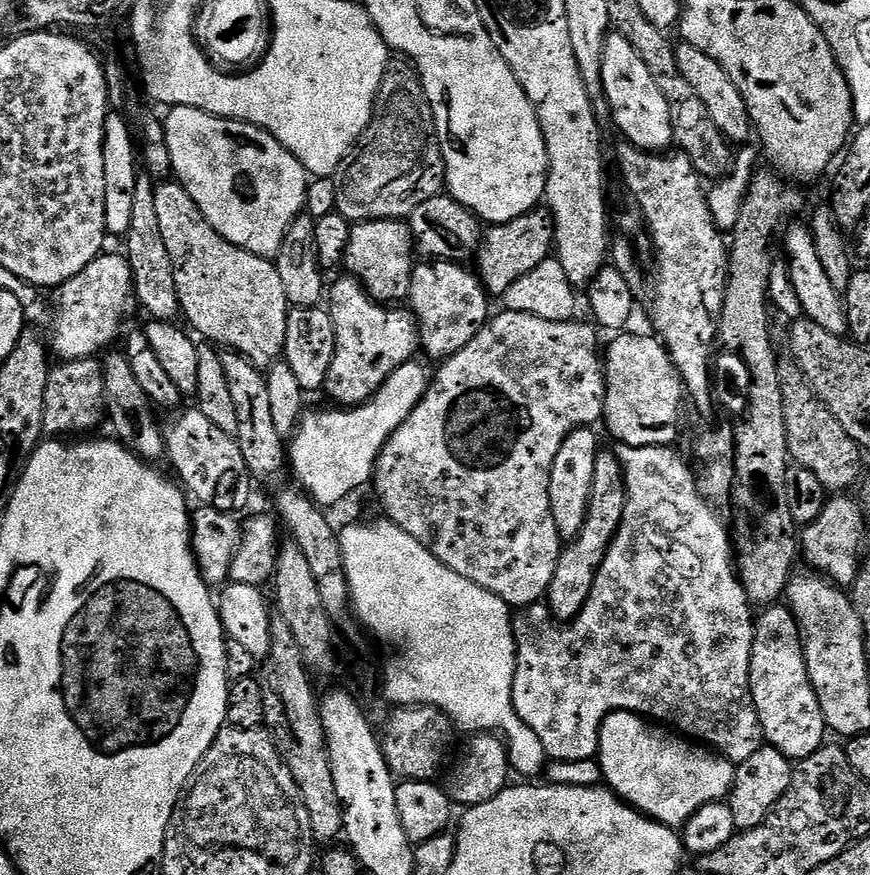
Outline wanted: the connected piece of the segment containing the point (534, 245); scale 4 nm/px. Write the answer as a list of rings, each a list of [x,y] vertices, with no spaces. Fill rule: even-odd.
[[[533,210],[526,213],[525,216],[519,216],[505,224],[489,227],[483,233],[480,250],[474,257],[474,268],[480,277],[480,283],[483,284],[485,292],[488,293],[489,297],[503,298],[523,275],[530,274],[536,266],[542,265],[545,259],[553,255],[555,242],[556,228],[552,224],[552,213],[547,210]]]

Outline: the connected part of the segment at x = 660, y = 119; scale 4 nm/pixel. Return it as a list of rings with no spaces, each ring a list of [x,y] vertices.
[[[619,34],[609,35],[604,47],[602,78],[611,121],[616,122],[617,130],[624,135],[623,139],[653,154],[671,149],[676,135],[672,129],[670,106],[666,106],[662,90],[658,90],[646,62],[642,62],[642,54],[638,54],[638,50],[634,50],[634,46],[630,46],[630,42],[626,42],[626,38]]]

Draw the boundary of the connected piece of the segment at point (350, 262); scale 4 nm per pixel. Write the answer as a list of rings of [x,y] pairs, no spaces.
[[[361,220],[351,225],[349,246],[342,264],[347,275],[359,280],[372,299],[385,306],[396,306],[407,301],[410,294],[410,278],[417,265],[412,256],[414,257],[412,230],[404,220]]]

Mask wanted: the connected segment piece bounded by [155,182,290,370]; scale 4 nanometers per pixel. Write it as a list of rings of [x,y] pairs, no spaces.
[[[179,182],[161,183],[155,205],[166,250],[174,262],[180,311],[192,323],[191,331],[201,332],[213,345],[241,352],[261,370],[276,364],[284,354],[290,305],[275,263],[226,242]]]

